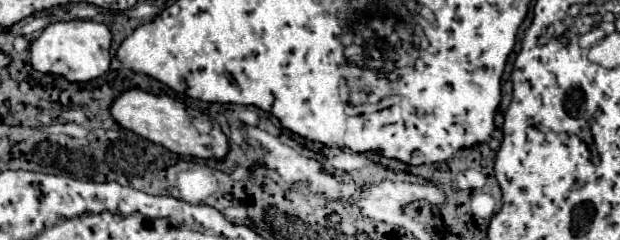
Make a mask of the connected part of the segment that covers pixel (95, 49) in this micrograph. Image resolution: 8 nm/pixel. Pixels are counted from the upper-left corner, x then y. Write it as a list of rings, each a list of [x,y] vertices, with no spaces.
[[[60,21],[48,25],[38,39],[30,45],[30,63],[40,73],[60,75],[68,81],[86,83],[104,75],[110,67],[110,43],[112,35],[106,25],[96,21]]]

